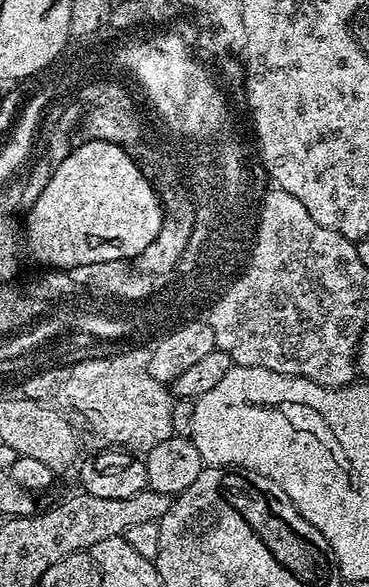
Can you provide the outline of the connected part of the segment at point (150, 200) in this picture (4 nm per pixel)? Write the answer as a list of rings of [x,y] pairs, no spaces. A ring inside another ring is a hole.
[[[85,139],[83,143],[77,143],[72,151],[68,153],[68,157],[62,162],[62,166],[58,166],[58,170],[54,170],[54,178],[50,178],[50,182],[46,182],[46,190],[42,190],[42,194],[38,194],[37,200],[33,202],[28,210],[30,219],[26,223],[26,229],[29,233],[32,232],[30,247],[34,250],[34,258],[52,260],[52,264],[58,266],[79,266],[79,264],[88,264],[88,260],[109,260],[110,262],[132,260],[136,254],[142,254],[144,250],[150,248],[158,238],[164,220],[163,206],[160,204],[155,189],[144,176],[137,162],[132,160],[130,154],[124,152],[123,148],[104,140]]]

